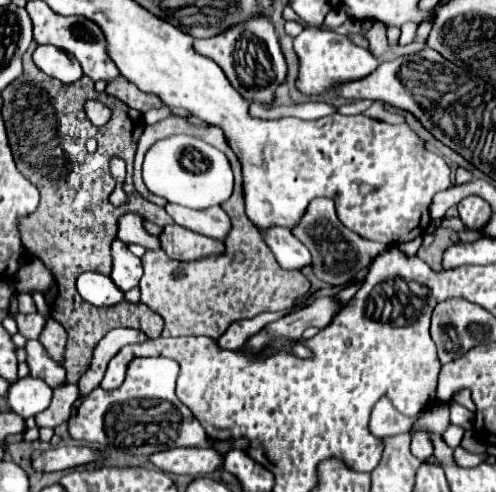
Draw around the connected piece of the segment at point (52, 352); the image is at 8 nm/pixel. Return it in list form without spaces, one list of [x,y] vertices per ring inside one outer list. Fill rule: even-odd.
[[[49,318],[41,336],[39,336],[39,342],[47,350],[49,358],[55,360],[59,366],[63,366],[66,341],[67,333],[63,326],[53,318]]]

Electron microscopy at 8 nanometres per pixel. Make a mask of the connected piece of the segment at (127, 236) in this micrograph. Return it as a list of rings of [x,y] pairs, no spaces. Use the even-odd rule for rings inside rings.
[[[179,116],[161,120],[155,126],[147,126],[143,136],[139,138],[139,144],[137,144],[137,162],[135,162],[135,172],[133,172],[135,190],[143,198],[147,198],[149,202],[166,206],[167,200],[165,198],[155,196],[145,188],[145,184],[141,180],[141,162],[143,162],[145,152],[157,140],[173,136],[173,134],[197,136],[197,138],[209,142],[211,146],[219,148],[221,152],[225,152],[225,156],[229,158],[231,168],[235,172],[235,190],[233,190],[233,196],[225,204],[221,204],[221,208],[231,218],[233,228],[225,240],[225,254],[223,256],[211,256],[209,260],[197,260],[193,264],[179,264],[177,260],[171,260],[169,256],[165,256],[163,250],[158,248],[160,247],[159,238],[155,236],[161,234],[162,228],[148,221],[143,222],[136,214],[124,214],[119,219],[118,238],[126,245],[137,244],[145,249],[151,249],[147,250],[147,254],[141,258],[143,270],[145,270],[141,284],[139,284],[141,294],[139,288],[134,287],[125,293],[125,300],[138,303],[141,296],[143,304],[147,304],[153,312],[161,314],[165,320],[165,328],[163,328],[161,336],[165,336],[165,338],[169,338],[169,336],[171,338],[179,338],[179,336],[213,336],[213,338],[219,338],[227,330],[227,326],[235,320],[253,318],[261,312],[279,312],[279,310],[291,308],[297,300],[301,300],[309,292],[309,280],[299,270],[283,270],[277,264],[269,246],[263,244],[263,238],[261,238],[259,230],[255,228],[255,224],[251,220],[247,220],[245,200],[243,200],[241,162],[235,156],[235,152],[229,148],[229,144],[225,142],[221,128],[217,128],[217,126],[197,128]]]

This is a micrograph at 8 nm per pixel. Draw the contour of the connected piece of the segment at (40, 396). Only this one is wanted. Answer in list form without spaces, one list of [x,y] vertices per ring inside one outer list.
[[[25,376],[9,384],[7,404],[21,418],[29,418],[45,410],[49,406],[49,400],[51,400],[51,388],[39,378]]]

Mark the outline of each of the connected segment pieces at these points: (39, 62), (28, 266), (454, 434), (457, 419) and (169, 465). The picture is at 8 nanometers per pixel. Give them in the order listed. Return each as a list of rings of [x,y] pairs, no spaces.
[[[39,44],[33,52],[35,66],[45,72],[51,78],[57,78],[65,84],[71,84],[83,76],[81,66],[73,56],[67,56],[59,48],[53,48],[49,44]]]
[[[29,260],[21,266],[21,272],[17,272],[13,276],[15,282],[15,290],[17,292],[25,292],[25,294],[33,294],[33,292],[41,292],[41,294],[49,294],[49,290],[55,286],[55,280],[51,276],[51,272],[37,260]]]
[[[451,426],[449,430],[447,430],[447,434],[445,434],[445,442],[447,442],[447,446],[451,446],[451,448],[457,448],[459,446],[459,442],[461,442],[461,438],[463,438],[463,428],[459,428],[459,426]]]
[[[453,404],[451,406],[451,424],[459,424],[465,430],[469,430],[473,426],[473,414],[467,408],[463,408],[459,404]]]
[[[171,448],[149,456],[149,462],[169,474],[205,476],[223,464],[223,458],[213,448]]]

